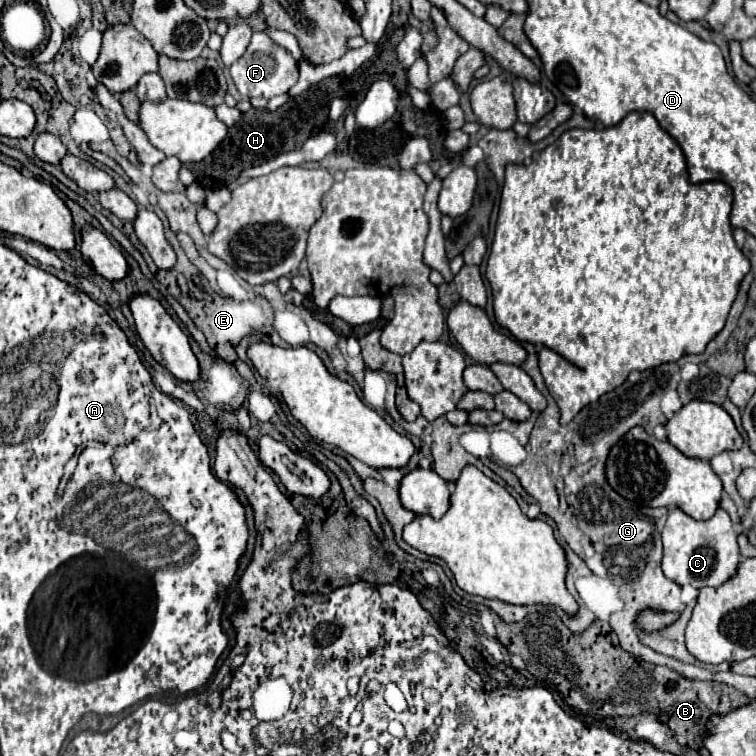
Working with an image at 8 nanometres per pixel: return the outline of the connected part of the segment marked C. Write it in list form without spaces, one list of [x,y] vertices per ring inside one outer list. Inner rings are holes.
[[[679,508],[669,512],[669,518],[663,528],[663,574],[677,582],[679,586],[693,586],[697,590],[705,586],[719,586],[731,580],[739,568],[739,546],[737,546],[737,530],[729,520],[723,508],[717,508],[715,516],[709,520],[693,520]]]

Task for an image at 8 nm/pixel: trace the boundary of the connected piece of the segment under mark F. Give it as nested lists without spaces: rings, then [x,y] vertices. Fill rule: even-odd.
[[[255,32],[245,54],[231,66],[231,78],[241,96],[273,98],[277,94],[289,92],[289,88],[299,78],[299,68],[297,68],[297,60],[285,48],[275,44],[265,32]]]

